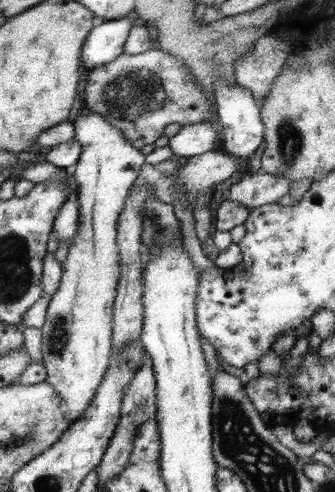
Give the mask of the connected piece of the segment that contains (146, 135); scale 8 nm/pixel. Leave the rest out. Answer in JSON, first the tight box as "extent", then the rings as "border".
{"extent":[75,47,224,148],"border":[[[156,47],[139,55],[122,53],[108,65],[90,71],[82,99],[84,102],[77,105],[75,112],[100,113],[110,125],[120,129],[134,147],[141,148],[154,143],[170,123],[184,126],[212,120],[217,135],[224,139],[223,126],[218,117],[214,117],[214,108],[193,81],[192,73],[176,57]]]}

